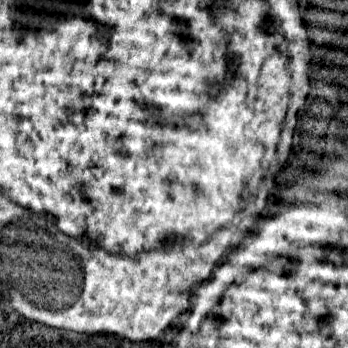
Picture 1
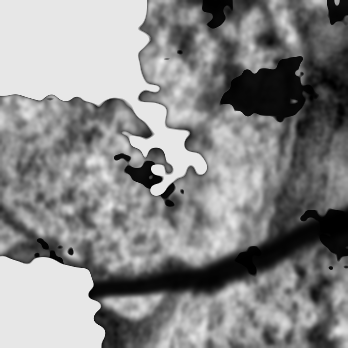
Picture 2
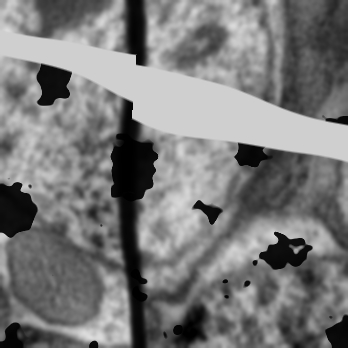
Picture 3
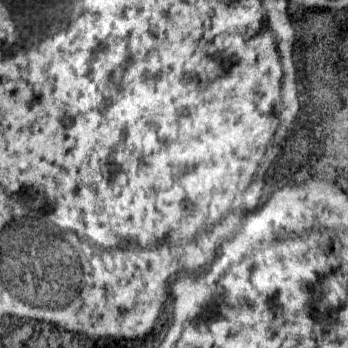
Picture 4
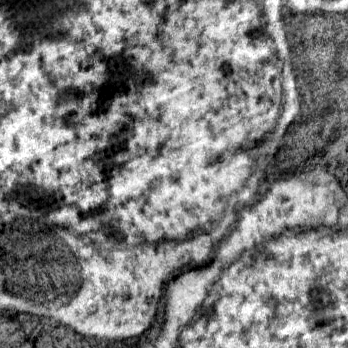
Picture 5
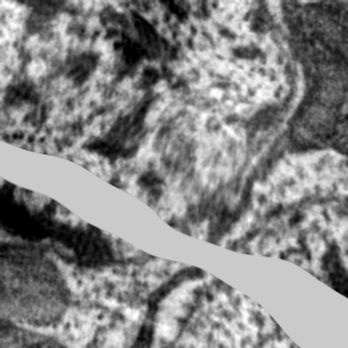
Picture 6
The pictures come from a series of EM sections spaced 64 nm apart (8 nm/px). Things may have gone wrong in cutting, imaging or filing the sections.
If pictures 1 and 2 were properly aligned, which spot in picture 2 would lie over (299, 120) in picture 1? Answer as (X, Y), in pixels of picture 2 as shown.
(301, 134)

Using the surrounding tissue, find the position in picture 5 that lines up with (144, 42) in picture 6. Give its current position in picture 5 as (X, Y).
(127, 76)

